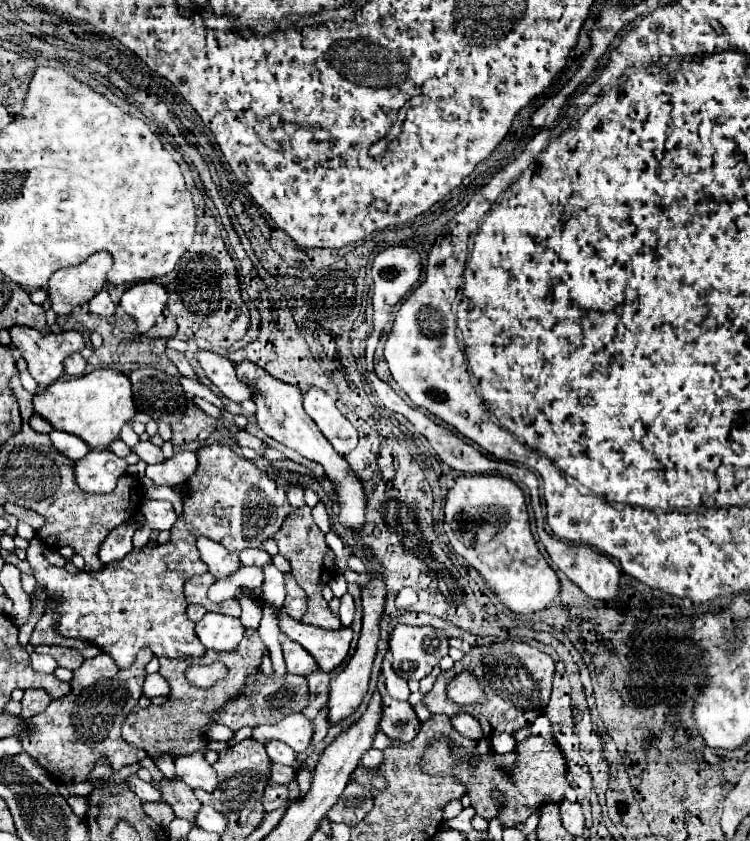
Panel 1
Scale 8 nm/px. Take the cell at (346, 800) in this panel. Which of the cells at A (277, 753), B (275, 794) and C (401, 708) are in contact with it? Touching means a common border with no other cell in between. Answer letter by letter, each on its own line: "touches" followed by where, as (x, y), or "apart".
A: apart
B: apart
C: apart

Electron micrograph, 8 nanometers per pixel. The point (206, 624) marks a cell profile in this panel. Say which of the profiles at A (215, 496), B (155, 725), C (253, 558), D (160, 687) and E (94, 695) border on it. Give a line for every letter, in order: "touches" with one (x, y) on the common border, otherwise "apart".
A: touches (197, 636)
B: touches (235, 647)
C: apart
D: apart
E: apart

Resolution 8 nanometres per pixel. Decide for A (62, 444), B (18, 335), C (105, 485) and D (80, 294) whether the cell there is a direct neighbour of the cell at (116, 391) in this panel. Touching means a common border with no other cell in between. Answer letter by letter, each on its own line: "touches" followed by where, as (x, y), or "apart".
A: touches (75, 436)
B: touches (50, 384)
C: touches (99, 449)
D: apart

